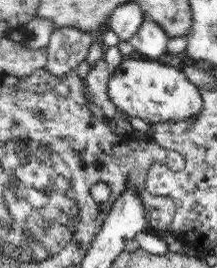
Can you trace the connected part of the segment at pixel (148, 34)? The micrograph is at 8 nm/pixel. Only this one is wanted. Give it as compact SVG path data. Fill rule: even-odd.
M145 18L137 33L128 42L131 43L135 52L151 60L159 60L167 51L169 40L170 38L157 22Z

